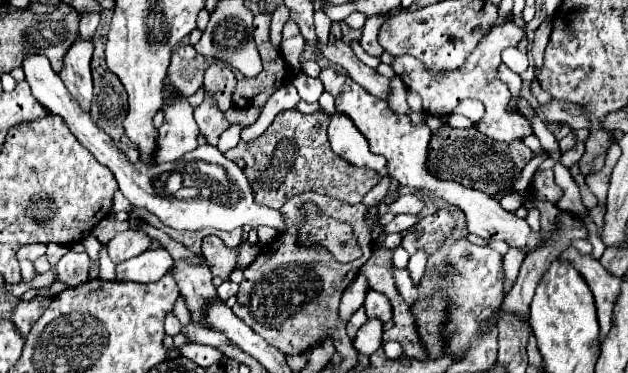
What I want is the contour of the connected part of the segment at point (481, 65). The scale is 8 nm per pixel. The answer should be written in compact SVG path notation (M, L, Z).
M505 23L505 25L497 25L491 29L489 35L485 35L477 49L469 55L469 59L465 61L465 65L461 65L461 69L457 69L455 73L447 73L445 77L441 77L441 81L433 81L425 69L421 69L421 61L403 55L403 57L395 57L391 67L395 71L397 77L401 77L401 81L405 83L407 89L415 91L421 99L423 99L423 111L427 115L437 115L437 117L445 117L451 115L453 109L457 107L457 103L461 99L479 99L485 105L485 115L483 119L478 121L478 131L483 131L487 137L493 137L497 141L513 141L513 139L521 139L531 135L531 123L519 115L519 113L511 113L509 107L509 99L511 93L507 89L507 85L501 85L501 81L497 81L497 67L501 65L501 51L507 47L515 47L521 39L523 31L515 25L515 23Z

